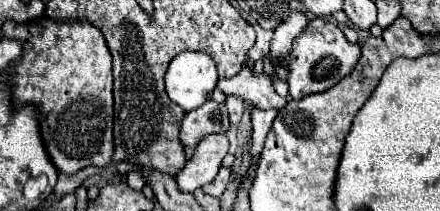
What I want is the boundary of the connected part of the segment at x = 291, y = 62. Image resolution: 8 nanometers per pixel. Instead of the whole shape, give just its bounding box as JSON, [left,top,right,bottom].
[279,17,361,99]

